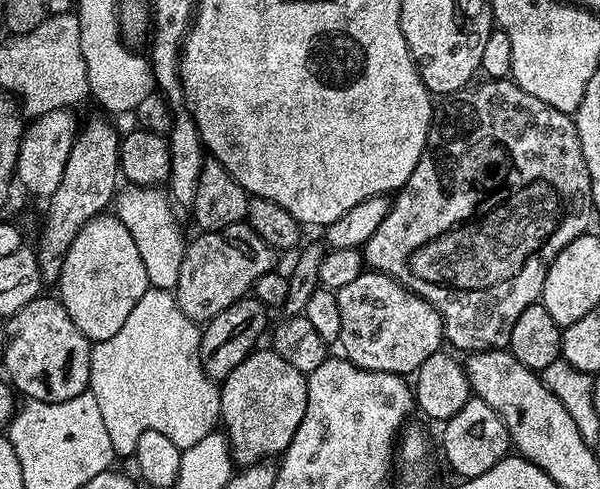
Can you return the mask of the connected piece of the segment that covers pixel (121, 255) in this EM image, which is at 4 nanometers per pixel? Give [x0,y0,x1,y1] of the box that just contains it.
[56,214,149,343]

